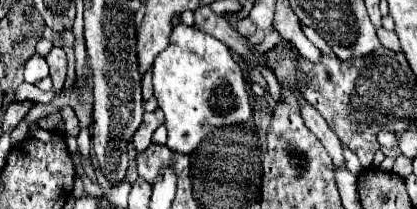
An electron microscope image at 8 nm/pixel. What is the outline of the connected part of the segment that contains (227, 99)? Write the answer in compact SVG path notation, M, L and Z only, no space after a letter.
M179 23L173 33L171 33L171 43L169 47L157 55L153 63L153 87L155 87L155 97L159 101L159 107L165 113L165 127L167 127L167 147L173 153L189 155L193 153L199 143L213 131L223 125L235 125L235 123L245 123L251 117L251 103L249 103L249 93L247 93L247 81L243 75L241 65L235 61L231 55L231 49L223 45L219 39L199 31L197 27L187 27Z

